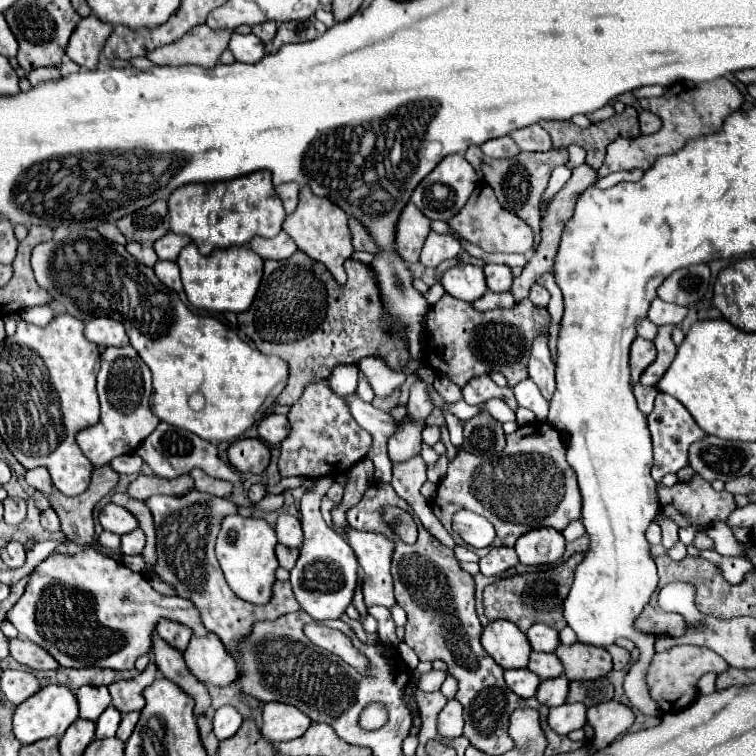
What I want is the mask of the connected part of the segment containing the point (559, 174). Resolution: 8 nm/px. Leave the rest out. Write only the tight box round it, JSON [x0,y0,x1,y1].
[539,165,571,217]

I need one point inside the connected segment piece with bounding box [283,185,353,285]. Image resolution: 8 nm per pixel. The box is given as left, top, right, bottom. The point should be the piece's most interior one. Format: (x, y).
(319, 227)

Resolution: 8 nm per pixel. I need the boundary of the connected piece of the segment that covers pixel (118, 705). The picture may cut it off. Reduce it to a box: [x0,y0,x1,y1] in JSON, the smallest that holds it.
[109,661,157,713]

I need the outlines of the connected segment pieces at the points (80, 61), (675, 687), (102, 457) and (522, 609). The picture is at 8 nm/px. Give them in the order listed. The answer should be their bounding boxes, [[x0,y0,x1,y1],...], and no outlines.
[[67,15,113,69],[647,645,729,713],[77,345,159,467],[483,553,583,631]]

